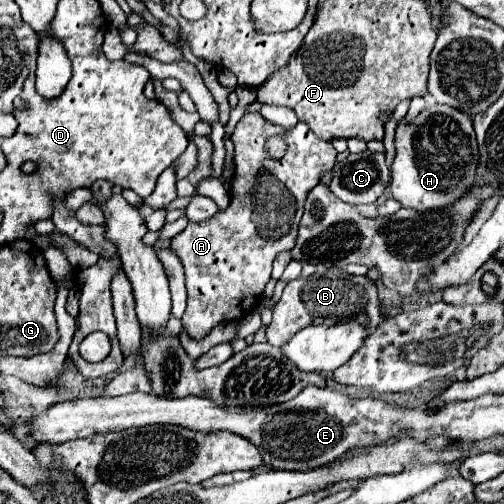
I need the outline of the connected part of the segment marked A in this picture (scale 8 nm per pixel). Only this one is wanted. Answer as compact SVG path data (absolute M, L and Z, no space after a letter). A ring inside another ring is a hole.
M247 114L239 120L231 138L235 142L235 176L231 180L229 206L217 212L209 222L189 222L183 232L171 238L171 246L179 254L187 276L187 308L183 314L183 326L195 340L205 338L217 324L241 320L249 314L249 310L255 310L255 306L261 302L265 284L271 280L271 264L275 256L283 250L291 250L297 240L303 202L309 190L336 163L337 152L332 143L313 136L305 122L298 122L295 128L285 130L281 126L269 124L261 114ZM275 134L285 136L285 142L289 146L283 160L269 160L265 154L265 142Z

